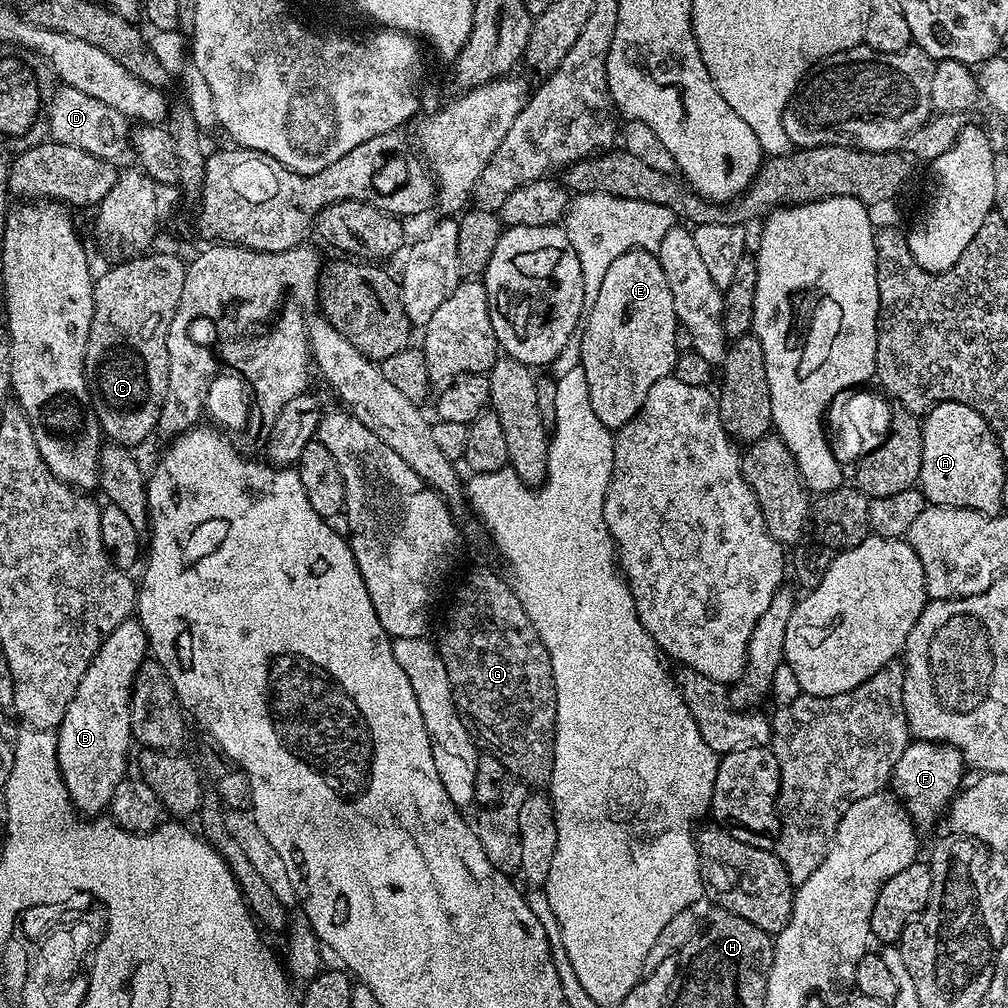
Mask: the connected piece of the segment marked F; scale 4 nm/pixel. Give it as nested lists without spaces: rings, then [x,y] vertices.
[[[913,739],[906,746],[906,750],[902,750],[898,766],[894,766],[890,788],[907,810],[912,823],[917,829],[924,830],[939,816],[941,819],[946,806],[956,799],[957,792],[961,791],[965,783],[964,772],[966,773],[964,756],[957,748],[951,748],[949,744],[934,744],[931,740]]]

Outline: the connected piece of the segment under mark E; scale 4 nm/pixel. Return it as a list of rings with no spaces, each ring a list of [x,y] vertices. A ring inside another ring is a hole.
[[[631,248],[626,254],[621,254],[619,258],[614,258],[614,263],[610,265],[610,270],[606,270],[606,274],[602,278],[602,286],[598,290],[598,299],[595,300],[592,308],[587,309],[586,319],[583,321],[582,331],[578,336],[578,344],[580,340],[578,367],[586,374],[590,406],[594,410],[594,414],[598,414],[600,421],[610,430],[619,430],[626,422],[633,420],[640,413],[640,407],[646,402],[646,394],[650,394],[650,386],[654,386],[654,382],[658,382],[662,378],[673,375],[673,368],[678,355],[675,348],[677,325],[678,321],[674,314],[674,298],[670,295],[670,282],[666,282],[666,274],[660,265],[659,255],[655,251],[646,248]]]

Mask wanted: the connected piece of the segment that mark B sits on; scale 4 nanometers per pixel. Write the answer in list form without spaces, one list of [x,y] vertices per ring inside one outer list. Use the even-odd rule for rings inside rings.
[[[129,618],[122,621],[114,631],[102,642],[98,654],[86,666],[86,674],[82,682],[78,682],[78,690],[74,690],[74,698],[70,706],[66,706],[66,714],[62,718],[56,732],[58,742],[58,766],[64,779],[68,796],[76,811],[81,814],[100,814],[112,803],[112,795],[117,786],[129,775],[130,756],[128,751],[134,748],[132,727],[130,726],[130,702],[132,701],[132,679],[138,674],[142,662],[149,651],[148,639],[139,619]]]

